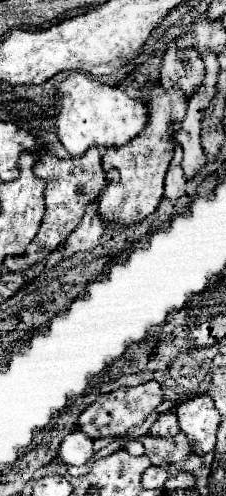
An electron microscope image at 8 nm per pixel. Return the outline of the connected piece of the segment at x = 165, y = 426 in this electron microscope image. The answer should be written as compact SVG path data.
M167 412L167 414L161 414L157 418L157 422L151 426L151 436L157 436L157 438L171 438L175 434L179 434L179 424L177 424L177 418L173 412Z

